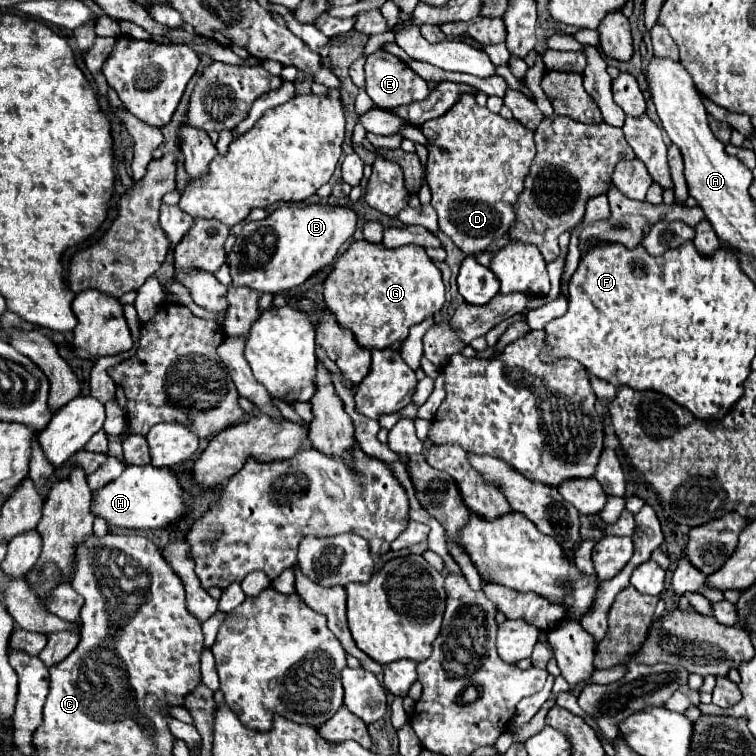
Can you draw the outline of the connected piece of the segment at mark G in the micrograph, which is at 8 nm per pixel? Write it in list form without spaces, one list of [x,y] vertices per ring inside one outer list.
[[[367,240],[353,242],[349,250],[337,258],[331,274],[325,280],[325,306],[333,312],[339,326],[351,330],[357,344],[365,350],[385,350],[409,336],[409,328],[421,324],[425,318],[437,314],[445,304],[445,286],[439,268],[431,262],[421,246],[385,248],[383,244],[371,244]]]

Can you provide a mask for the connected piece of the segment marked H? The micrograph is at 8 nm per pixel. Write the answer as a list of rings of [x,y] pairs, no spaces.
[[[127,466],[119,478],[93,492],[93,514],[103,518],[109,526],[115,528],[131,528],[131,530],[155,530],[165,528],[177,522],[191,504],[191,496],[187,496],[177,476],[167,468],[147,466]]]

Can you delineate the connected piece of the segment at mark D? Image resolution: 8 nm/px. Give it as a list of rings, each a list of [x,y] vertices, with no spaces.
[[[463,94],[447,114],[439,116],[439,120],[429,120],[427,124],[429,128],[425,138],[429,140],[431,150],[427,160],[427,182],[431,188],[431,206],[439,216],[439,228],[465,254],[481,254],[503,240],[515,220],[513,204],[517,200],[517,194],[523,192],[523,180],[529,174],[529,166],[535,158],[533,132],[523,128],[515,120],[505,120],[499,114],[489,112],[487,106],[479,108],[475,96],[471,94]]]

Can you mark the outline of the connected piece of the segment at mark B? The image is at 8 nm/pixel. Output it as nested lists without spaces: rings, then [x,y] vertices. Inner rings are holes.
[[[281,204],[259,222],[247,222],[227,254],[233,286],[245,286],[259,294],[279,294],[301,286],[317,270],[329,266],[339,248],[353,236],[357,214],[349,208],[321,204]]]

